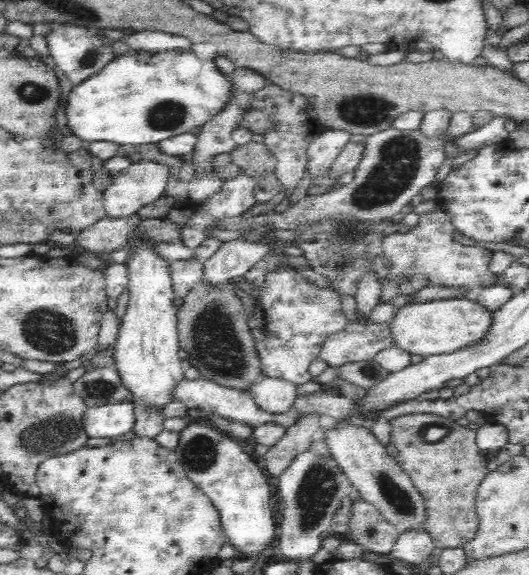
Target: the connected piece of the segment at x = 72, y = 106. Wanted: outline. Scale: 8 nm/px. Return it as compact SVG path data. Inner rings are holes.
M129 49L120 56L116 55L101 71L74 86L67 97L65 113L69 130L85 142L106 141L136 146L157 144L204 126L224 110L233 91L230 74L219 71L214 59L199 59L191 49L153 53Z

